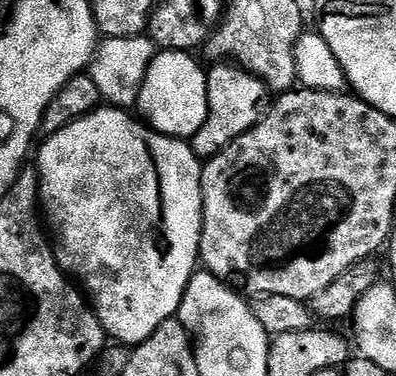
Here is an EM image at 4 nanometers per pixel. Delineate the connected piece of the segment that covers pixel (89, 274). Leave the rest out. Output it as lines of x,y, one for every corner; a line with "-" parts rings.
112,106
98,107
96,112
88,112
87,115
79,117
78,120
71,122
63,130
52,133
46,139
49,141
41,149
38,147
35,152
35,160
37,156
35,167
38,176
41,177
39,204
43,209
44,219
47,221
51,232
51,227
53,227
54,233
52,232
52,235
55,237
57,265
61,267
62,272
83,285
84,291
91,301
93,311
96,312
101,325
105,327
106,337
113,339
114,336
117,339
114,341
121,346
141,344
147,338
151,338
151,334
155,334
155,330
159,330
159,326
163,326
163,322
176,317
183,294
189,285
189,280
198,267
201,250
202,161
193,153
192,147
186,141
176,140
175,137
165,136
161,132
154,132
140,119
137,119
138,121
132,120
129,115
128,111

